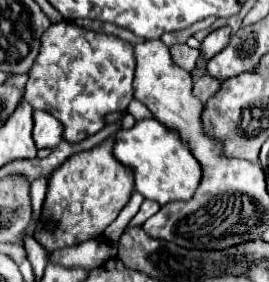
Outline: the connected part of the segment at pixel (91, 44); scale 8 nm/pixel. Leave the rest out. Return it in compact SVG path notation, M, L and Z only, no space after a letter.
M73 21L53 23L41 35L39 55L27 73L25 99L33 109L43 109L57 117L65 127L63 137L77 143L105 125L103 115L127 109L133 101L133 71L135 59L131 43L83 29Z

